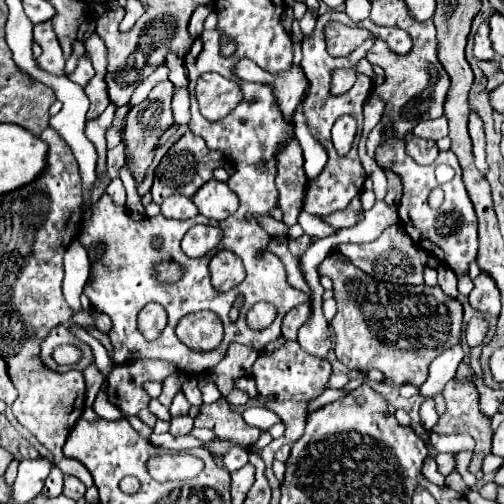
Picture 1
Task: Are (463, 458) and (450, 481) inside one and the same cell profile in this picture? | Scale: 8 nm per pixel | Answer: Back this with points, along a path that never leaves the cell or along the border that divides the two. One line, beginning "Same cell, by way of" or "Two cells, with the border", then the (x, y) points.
Two cells, with the border (454, 470), (455, 472), (459, 472), (459, 474), (461, 474), (461, 478), (465, 480), (469, 488), (471, 489)

